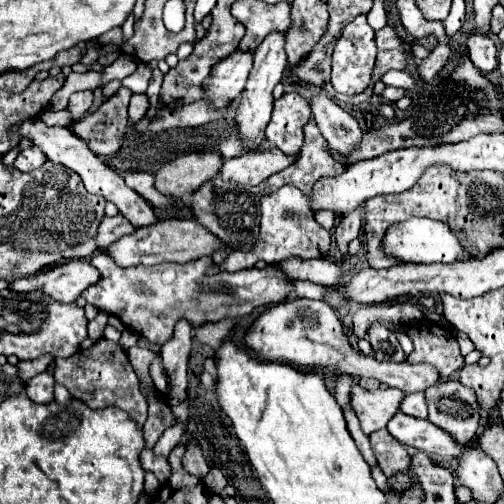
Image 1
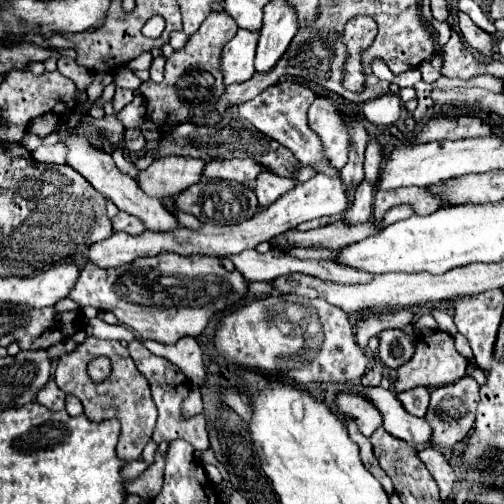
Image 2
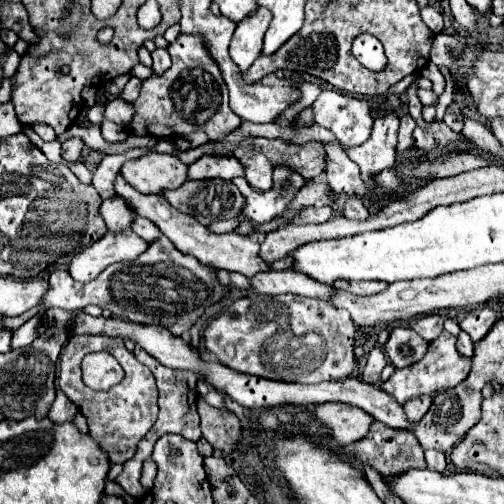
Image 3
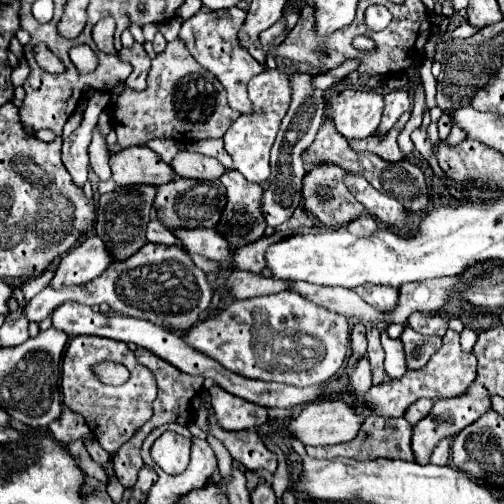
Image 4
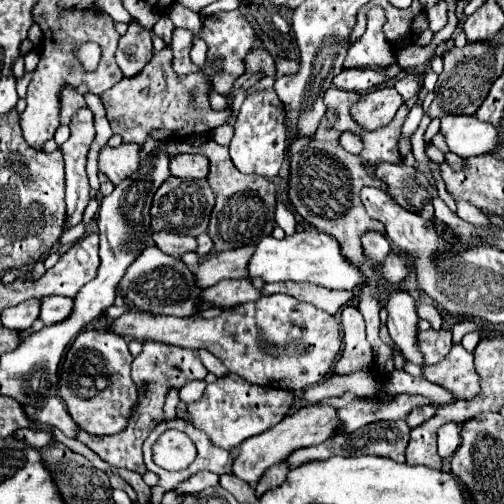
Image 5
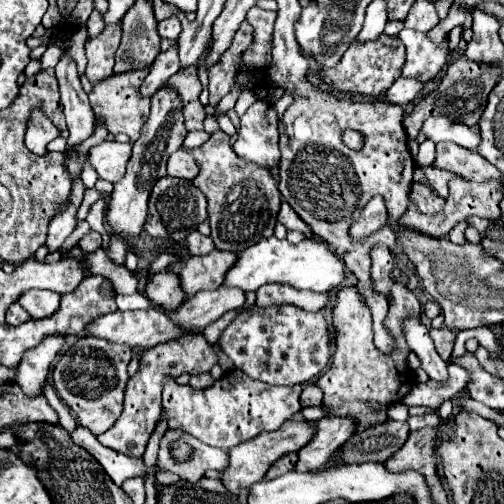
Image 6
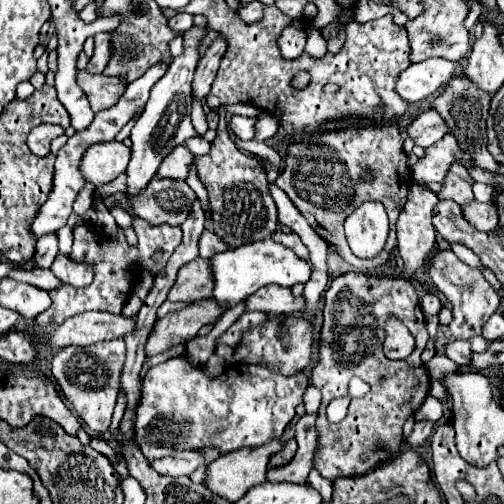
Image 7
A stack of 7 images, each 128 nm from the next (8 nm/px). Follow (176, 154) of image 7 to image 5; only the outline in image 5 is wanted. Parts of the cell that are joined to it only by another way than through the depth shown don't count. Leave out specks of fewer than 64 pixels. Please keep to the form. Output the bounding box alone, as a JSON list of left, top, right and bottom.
[170,154,208,180]

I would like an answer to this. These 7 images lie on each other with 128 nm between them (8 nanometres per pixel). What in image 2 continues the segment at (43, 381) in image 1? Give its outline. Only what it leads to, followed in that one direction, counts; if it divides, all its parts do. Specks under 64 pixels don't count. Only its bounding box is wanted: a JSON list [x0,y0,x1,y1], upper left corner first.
[36,380,66,410]

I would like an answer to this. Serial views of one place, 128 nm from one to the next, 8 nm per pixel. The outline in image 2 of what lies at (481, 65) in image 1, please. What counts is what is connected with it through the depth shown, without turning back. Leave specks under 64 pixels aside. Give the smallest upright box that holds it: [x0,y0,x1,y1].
[458,12,492,56]

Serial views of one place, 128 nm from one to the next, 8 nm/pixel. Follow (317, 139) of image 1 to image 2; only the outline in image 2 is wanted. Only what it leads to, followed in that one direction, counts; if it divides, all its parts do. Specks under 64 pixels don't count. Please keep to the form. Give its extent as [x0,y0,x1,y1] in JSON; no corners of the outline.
[292,98,350,182]

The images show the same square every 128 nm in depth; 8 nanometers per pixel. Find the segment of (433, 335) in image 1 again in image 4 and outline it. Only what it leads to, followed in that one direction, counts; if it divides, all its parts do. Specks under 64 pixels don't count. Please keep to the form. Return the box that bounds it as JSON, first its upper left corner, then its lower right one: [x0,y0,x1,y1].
[352,330,476,418]

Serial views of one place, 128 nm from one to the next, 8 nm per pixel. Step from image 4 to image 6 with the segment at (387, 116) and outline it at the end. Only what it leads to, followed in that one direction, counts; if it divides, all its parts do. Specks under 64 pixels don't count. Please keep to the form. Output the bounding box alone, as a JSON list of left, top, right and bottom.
[400,28,450,80]

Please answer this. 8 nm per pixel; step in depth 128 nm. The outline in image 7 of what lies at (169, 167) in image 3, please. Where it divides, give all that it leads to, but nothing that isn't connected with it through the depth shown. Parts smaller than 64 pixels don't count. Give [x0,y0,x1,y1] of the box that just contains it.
[80,142,130,186]

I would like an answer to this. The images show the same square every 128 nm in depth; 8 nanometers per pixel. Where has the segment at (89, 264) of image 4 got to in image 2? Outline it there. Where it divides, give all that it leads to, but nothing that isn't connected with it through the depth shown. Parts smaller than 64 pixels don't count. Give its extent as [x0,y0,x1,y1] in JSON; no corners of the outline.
[88,174,350,268]

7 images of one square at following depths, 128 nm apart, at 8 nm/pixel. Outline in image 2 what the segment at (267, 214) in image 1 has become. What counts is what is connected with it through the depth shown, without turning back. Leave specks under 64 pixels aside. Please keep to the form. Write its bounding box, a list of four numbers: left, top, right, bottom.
[254,172,296,210]

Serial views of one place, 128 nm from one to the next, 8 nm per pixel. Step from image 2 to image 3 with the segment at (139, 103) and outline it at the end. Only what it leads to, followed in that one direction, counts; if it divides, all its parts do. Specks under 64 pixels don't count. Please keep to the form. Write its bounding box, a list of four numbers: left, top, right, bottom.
[104,100,134,128]

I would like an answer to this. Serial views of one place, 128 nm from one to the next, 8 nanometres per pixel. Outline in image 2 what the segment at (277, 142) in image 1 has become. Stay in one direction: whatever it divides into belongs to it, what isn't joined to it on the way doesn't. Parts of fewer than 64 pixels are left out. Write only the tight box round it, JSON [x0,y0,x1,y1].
[238,80,340,178]

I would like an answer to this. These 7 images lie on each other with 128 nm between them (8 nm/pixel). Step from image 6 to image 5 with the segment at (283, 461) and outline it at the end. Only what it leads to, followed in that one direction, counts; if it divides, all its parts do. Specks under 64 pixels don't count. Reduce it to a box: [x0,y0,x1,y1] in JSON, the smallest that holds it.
[256,464,290,498]

